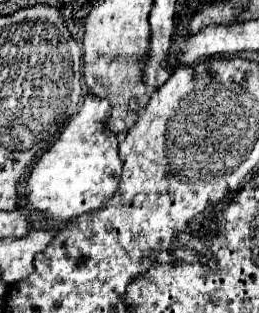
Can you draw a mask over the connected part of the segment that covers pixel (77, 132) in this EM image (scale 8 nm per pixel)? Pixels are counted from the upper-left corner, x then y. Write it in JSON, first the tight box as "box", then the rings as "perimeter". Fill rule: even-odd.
{"box":[25,95,121,221],"perimeter":[[[87,95],[53,147],[47,149],[33,167],[25,185],[29,209],[55,221],[69,221],[81,213],[95,211],[97,207],[103,207],[105,199],[117,189],[121,167],[117,135],[103,125],[103,99]]]}

